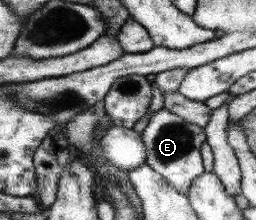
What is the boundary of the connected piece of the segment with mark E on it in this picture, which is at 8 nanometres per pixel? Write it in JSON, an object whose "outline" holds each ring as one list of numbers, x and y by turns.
{"outline":[[162,108,152,113,150,121,141,133,143,144,146,148,146,162,173,185,181,194,187,195,191,183,205,172,200,148,206,142,204,128,185,122,178,114]]}

